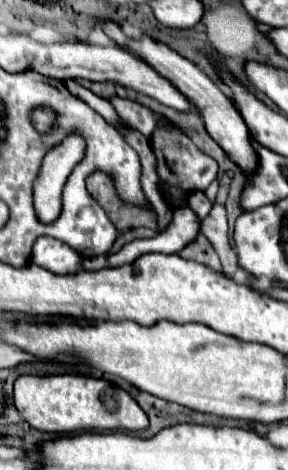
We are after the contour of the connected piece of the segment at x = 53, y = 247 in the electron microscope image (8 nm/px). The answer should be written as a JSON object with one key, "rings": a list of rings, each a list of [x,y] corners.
{"rings":[[[47,235],[37,237],[31,261],[57,275],[73,275],[83,269],[83,259],[77,251],[73,251],[73,247]]]}

